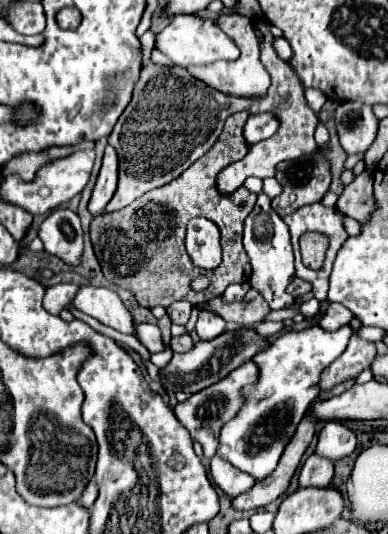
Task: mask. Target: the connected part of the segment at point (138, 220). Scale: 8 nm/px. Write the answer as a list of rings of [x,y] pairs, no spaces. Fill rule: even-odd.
[[[247,111],[231,115],[225,121],[225,129],[221,137],[215,141],[215,145],[169,185],[147,191],[143,197],[139,197],[125,209],[105,213],[93,219],[91,243],[101,263],[103,275],[113,285],[129,289],[139,305],[147,309],[161,305],[167,309],[171,303],[181,299],[197,305],[209,301],[215,295],[223,295],[223,291],[231,283],[249,281],[251,265],[243,249],[241,237],[243,221],[255,207],[257,195],[247,191],[247,187],[239,187],[231,195],[221,195],[215,183],[221,169],[243,159],[249,153],[247,141],[243,139],[243,125],[247,117]],[[191,217],[205,217],[213,221],[221,231],[223,261],[213,271],[195,267],[185,251],[185,227]],[[199,275],[207,275],[213,283],[209,289],[195,293],[189,287],[189,283]]]

